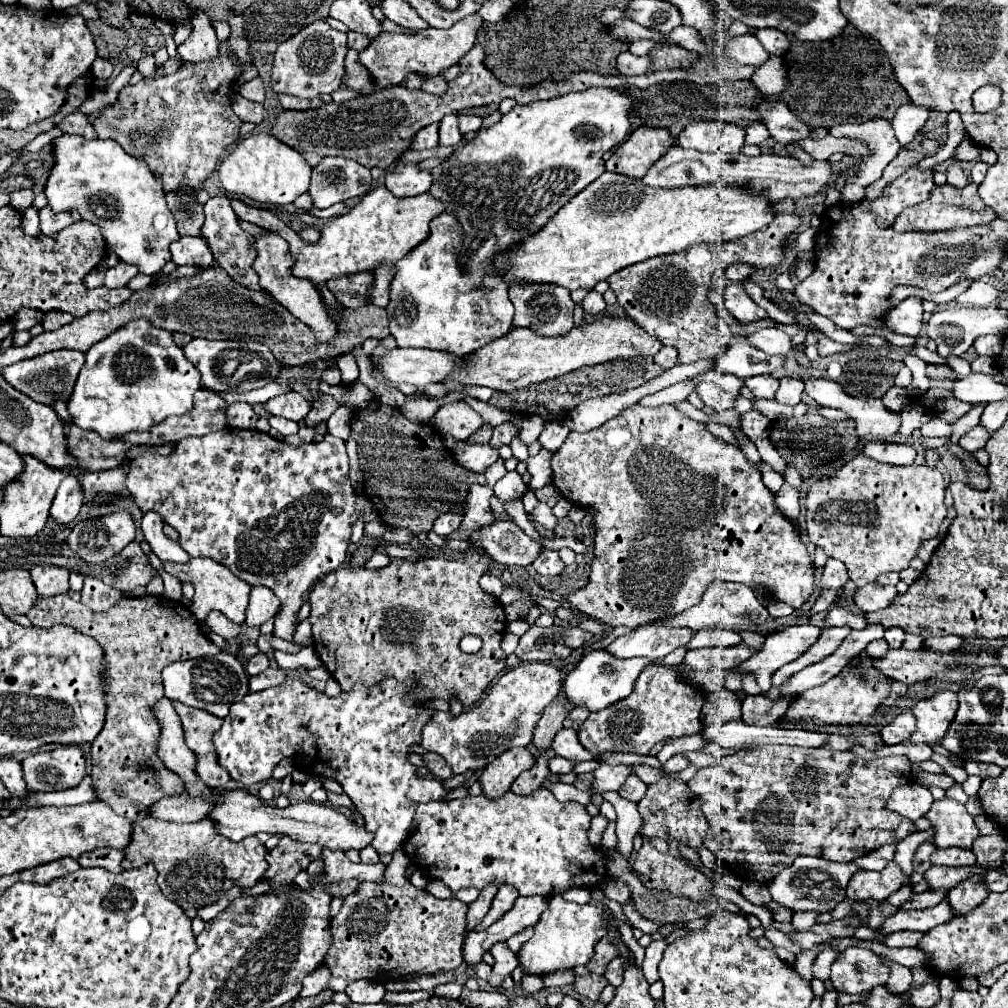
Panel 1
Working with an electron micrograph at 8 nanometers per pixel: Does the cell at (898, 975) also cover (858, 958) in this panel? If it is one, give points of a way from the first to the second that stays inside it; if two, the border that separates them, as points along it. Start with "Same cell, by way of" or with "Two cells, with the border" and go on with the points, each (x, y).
Two cells, with the border (878, 955), (881, 958), (881, 961), (883, 961), (883, 963), (886, 965), (886, 968), (889, 968), (889, 978), (886, 978), (886, 983), (884, 985)

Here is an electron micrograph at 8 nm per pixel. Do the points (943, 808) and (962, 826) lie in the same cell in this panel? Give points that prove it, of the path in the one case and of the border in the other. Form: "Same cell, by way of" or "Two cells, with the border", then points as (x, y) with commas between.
Same cell, by way of (964, 823)

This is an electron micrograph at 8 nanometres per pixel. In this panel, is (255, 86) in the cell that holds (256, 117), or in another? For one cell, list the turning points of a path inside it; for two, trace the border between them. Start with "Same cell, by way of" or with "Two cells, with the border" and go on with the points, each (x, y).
Two cells, with the border (240, 85), (239, 90), (242, 97), (248, 99), (249, 101), (254, 101), (255, 103), (264, 104)

